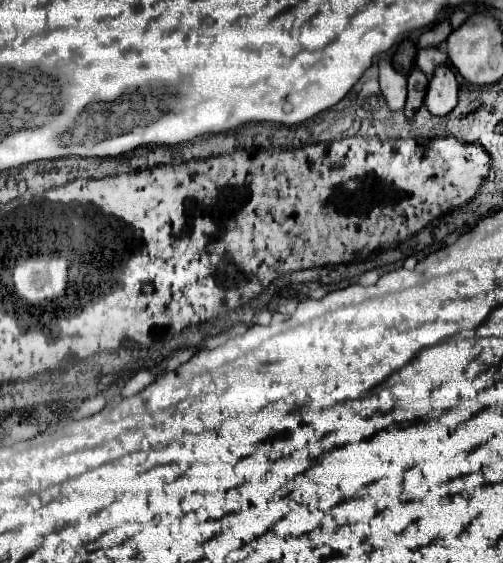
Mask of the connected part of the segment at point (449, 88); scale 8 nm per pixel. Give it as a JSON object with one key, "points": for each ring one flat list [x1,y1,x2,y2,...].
{"points":[[441,64,439,68,435,68,429,80,425,106,429,108,431,114,445,116,457,104,457,90,459,90,459,84,457,84,453,70,447,64]]}

